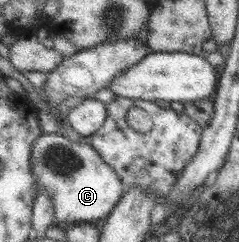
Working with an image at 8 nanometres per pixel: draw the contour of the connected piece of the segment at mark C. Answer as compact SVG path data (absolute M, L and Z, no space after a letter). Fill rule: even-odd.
M56 131L42 133L30 147L30 171L38 188L51 199L52 225L94 223L108 216L124 194L120 178L101 160L87 140L85 143L73 143Z

